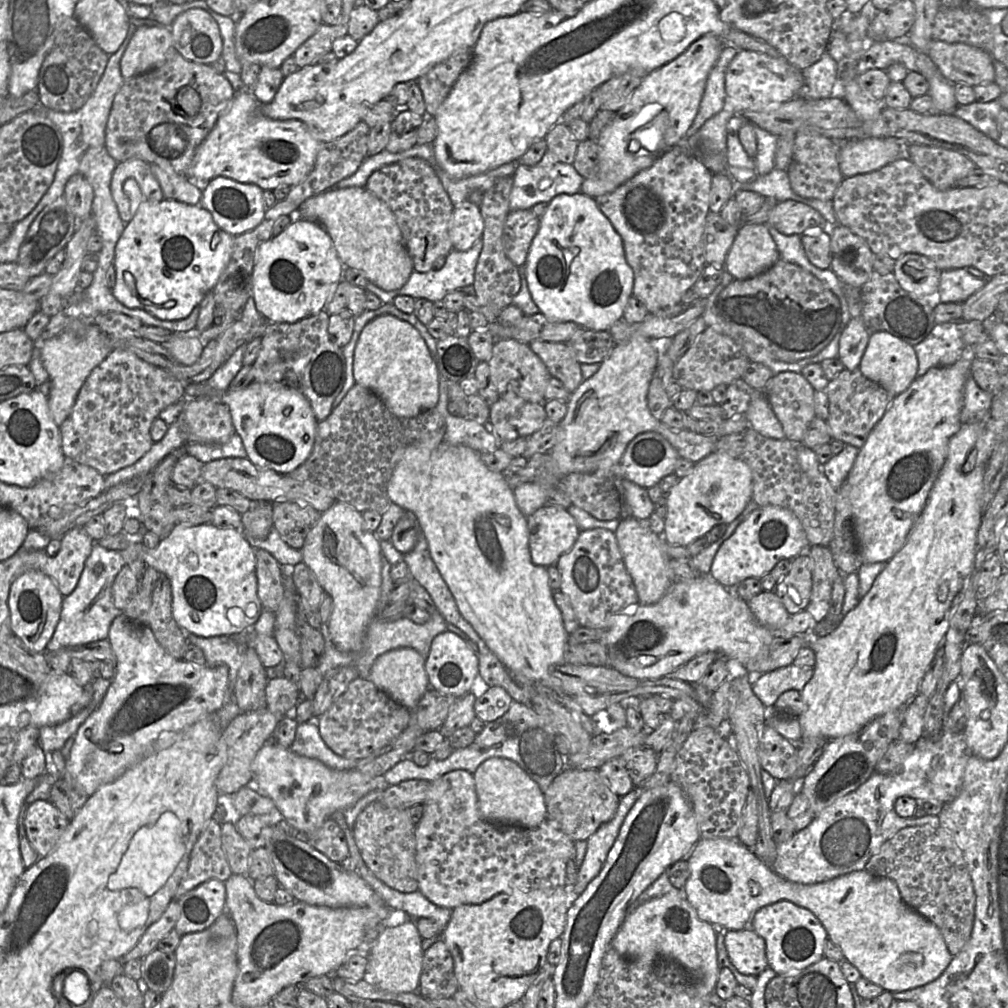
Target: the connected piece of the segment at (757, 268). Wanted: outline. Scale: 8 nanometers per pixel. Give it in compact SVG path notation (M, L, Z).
M743 223L729 249L724 267L734 279L746 279L765 272L779 259L777 246L767 226Z

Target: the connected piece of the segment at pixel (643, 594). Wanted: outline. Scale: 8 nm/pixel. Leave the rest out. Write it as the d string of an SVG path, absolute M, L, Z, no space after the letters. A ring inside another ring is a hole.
M628 516L620 519L615 536L625 567L635 585L639 604L651 605L658 602L673 584L669 577L669 560L671 558L664 551L662 535L652 531L648 526L648 520L641 521Z

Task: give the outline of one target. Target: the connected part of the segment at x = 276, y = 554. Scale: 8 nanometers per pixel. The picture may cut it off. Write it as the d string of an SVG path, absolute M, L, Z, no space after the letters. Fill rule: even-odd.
M274 526L265 539L256 539L251 536L245 536L245 538L251 547L269 552L283 568L292 568L303 561L302 551L284 542Z

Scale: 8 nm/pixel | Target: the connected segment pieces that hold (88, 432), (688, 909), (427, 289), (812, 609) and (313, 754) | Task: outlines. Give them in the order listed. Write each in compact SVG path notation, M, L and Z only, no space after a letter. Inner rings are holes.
M124 349L112 352L90 373L82 385L70 415L59 426L65 457L94 468L104 477L136 463L153 445L150 428L159 414L186 394L186 385L167 370L153 366Z
M684 889L680 891L681 895L664 895L649 900L627 914L611 941L611 947L628 962L629 971L637 979L646 979L659 959L668 959L686 968L698 982L698 994L701 997L709 997L715 992L721 970L717 957L716 931L711 923L699 918L695 908L686 899Z
M477 240L474 245L467 251L452 251L445 256L446 261L440 270L431 270L426 273L413 271L407 282L397 290L385 291L373 283L368 282L365 290L375 294L383 303L392 303L393 299L398 295L409 295L414 299L425 298L431 302L442 300L446 294L454 290L459 290L465 286L470 286L474 283L475 269L479 255L483 247L482 240Z
M812 545L809 554L813 560L812 591L806 610L815 622L820 622L829 612L833 584L842 573L835 565L828 547Z
M313 716L307 722L298 724L290 749L298 755L320 760L335 770L356 768L359 759L342 757L326 745L319 733L318 719Z

